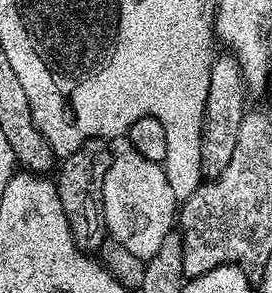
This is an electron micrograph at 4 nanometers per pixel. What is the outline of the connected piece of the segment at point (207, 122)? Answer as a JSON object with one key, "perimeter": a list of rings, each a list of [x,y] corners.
{"perimeter":[[[226,51],[220,52],[210,62],[207,70],[205,115],[199,122],[199,172],[204,178],[219,177],[221,171],[225,171],[229,159],[233,159],[237,135],[241,135],[243,114],[249,109],[247,97],[249,98],[249,90],[243,83],[243,72],[237,59]]]}

